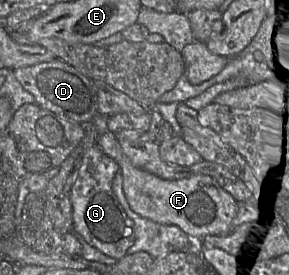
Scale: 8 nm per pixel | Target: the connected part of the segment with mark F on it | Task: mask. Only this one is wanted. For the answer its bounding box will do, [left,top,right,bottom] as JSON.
[96,130,237,240]

